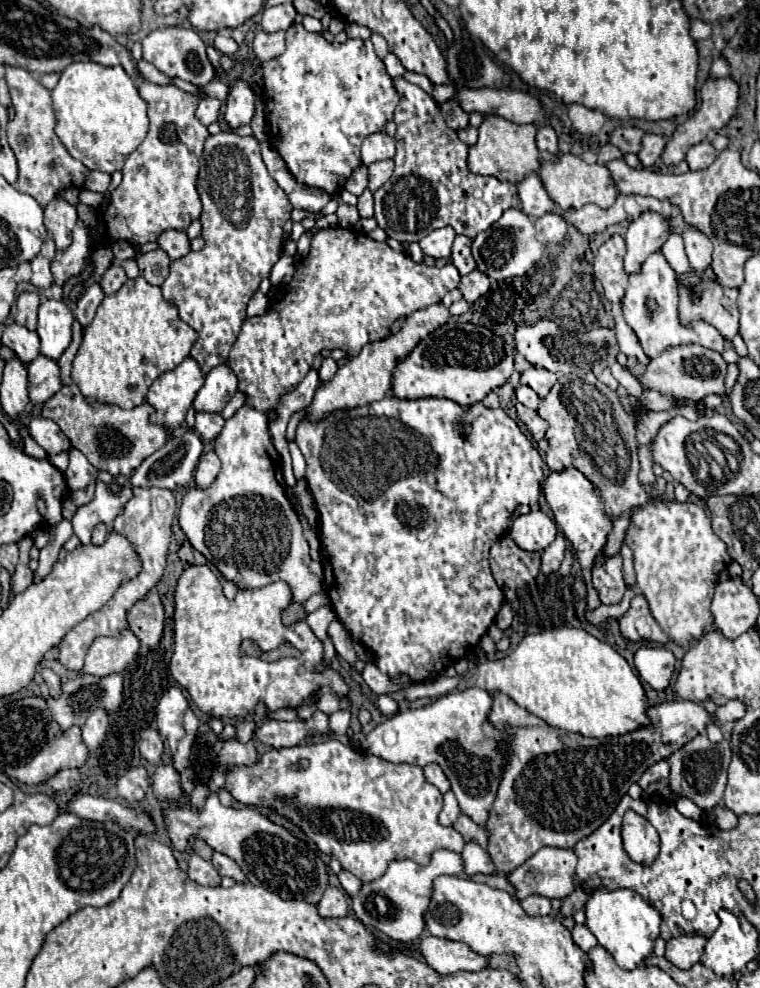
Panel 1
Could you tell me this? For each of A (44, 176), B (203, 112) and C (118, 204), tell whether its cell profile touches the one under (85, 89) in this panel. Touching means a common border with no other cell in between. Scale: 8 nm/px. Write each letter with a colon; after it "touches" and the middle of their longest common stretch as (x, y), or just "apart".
A: touches (59, 138)
B: apart
C: touches (148, 124)

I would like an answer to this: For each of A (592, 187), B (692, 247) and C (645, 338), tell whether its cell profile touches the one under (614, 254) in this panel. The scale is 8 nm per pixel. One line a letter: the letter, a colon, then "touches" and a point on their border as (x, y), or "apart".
A: apart
B: apart
C: touches (626, 289)

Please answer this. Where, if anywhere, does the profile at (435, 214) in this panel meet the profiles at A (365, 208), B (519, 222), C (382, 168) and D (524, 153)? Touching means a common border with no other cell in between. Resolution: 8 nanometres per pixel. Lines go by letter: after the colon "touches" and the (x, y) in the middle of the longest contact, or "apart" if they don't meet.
A: touches (372, 205)
B: touches (495, 221)
C: touches (389, 178)
D: touches (483, 174)

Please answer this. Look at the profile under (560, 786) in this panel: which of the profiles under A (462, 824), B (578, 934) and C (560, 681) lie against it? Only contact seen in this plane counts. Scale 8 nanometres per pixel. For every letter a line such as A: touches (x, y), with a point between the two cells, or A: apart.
A: touches (488, 837)
B: apart
C: touches (566, 729)

